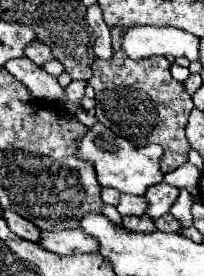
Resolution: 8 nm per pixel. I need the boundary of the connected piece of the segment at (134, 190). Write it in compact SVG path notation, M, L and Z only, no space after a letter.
M96 123L96 127L88 129L88 133L78 141L78 159L92 161L96 167L98 183L102 187L114 187L120 193L128 195L146 195L146 189L162 183L164 173L160 169L160 157L162 157L162 147L158 145L146 145L138 147L124 137L112 133L108 127L102 123Z

